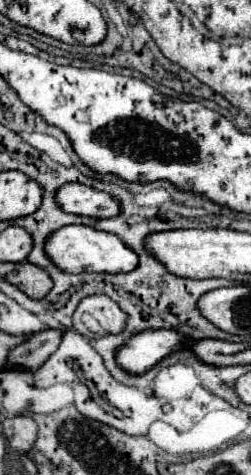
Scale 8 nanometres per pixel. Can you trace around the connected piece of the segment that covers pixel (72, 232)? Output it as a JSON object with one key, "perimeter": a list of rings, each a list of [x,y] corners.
{"perimeter":[[[67,225],[57,229],[45,243],[47,255],[53,259],[53,263],[67,271],[67,273],[127,273],[133,271],[139,265],[139,257],[131,247],[127,247],[117,235],[111,235],[107,231],[99,231],[87,225]]]}

